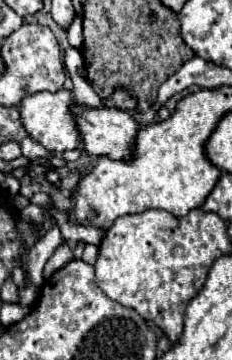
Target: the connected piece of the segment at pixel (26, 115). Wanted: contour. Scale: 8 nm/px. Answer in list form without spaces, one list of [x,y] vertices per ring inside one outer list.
[[[61,89],[61,91],[57,91],[57,93],[47,93],[47,91],[43,91],[43,93],[37,93],[37,95],[29,95],[29,97],[25,97],[25,99],[17,105],[19,115],[21,115],[21,123],[23,123],[25,131],[29,133],[29,137],[31,137],[33,141],[41,143],[47,151],[57,153],[57,155],[61,155],[61,153],[67,151],[67,149],[75,149],[75,147],[79,147],[79,143],[81,143],[79,131],[77,131],[77,127],[75,127],[75,123],[73,123],[71,113],[69,113],[71,101],[73,101],[71,91]]]

